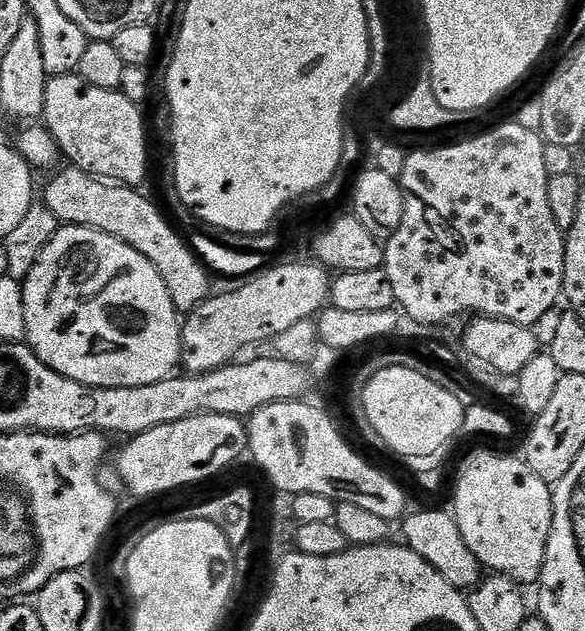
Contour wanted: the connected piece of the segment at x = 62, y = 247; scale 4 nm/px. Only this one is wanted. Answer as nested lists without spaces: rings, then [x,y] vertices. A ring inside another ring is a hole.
[[[61,226],[54,241],[42,249],[34,269],[22,281],[24,334],[41,361],[58,374],[87,387],[134,388],[169,378],[181,364],[180,313],[166,283],[150,261],[110,233],[89,227]]]

